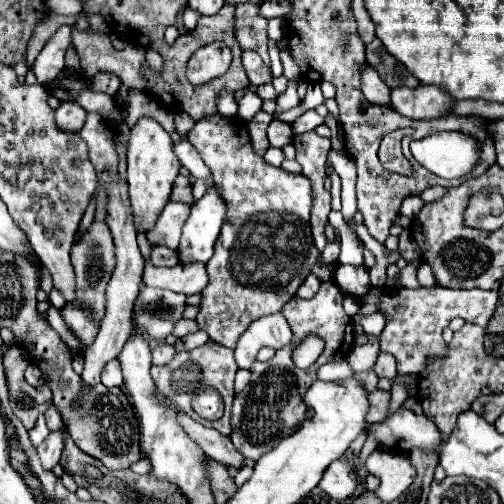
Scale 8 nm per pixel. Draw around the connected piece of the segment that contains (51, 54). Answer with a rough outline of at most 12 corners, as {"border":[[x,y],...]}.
{"border":[[61,26],[33,64],[39,84],[65,68],[71,26]]}

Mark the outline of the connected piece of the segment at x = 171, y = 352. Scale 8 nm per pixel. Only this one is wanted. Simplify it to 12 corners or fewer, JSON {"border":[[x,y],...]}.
{"border":[[161,342],[153,348],[153,364],[163,366],[177,354],[175,346]]}

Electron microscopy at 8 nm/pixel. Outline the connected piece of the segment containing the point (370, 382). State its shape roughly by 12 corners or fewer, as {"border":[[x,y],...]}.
{"border":[[374,368],[353,376],[369,390],[377,389],[379,378]]}

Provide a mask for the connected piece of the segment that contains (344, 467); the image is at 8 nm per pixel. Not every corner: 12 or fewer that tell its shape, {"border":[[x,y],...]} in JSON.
{"border":[[335,460],[319,482],[333,500],[357,488],[355,468]]}

